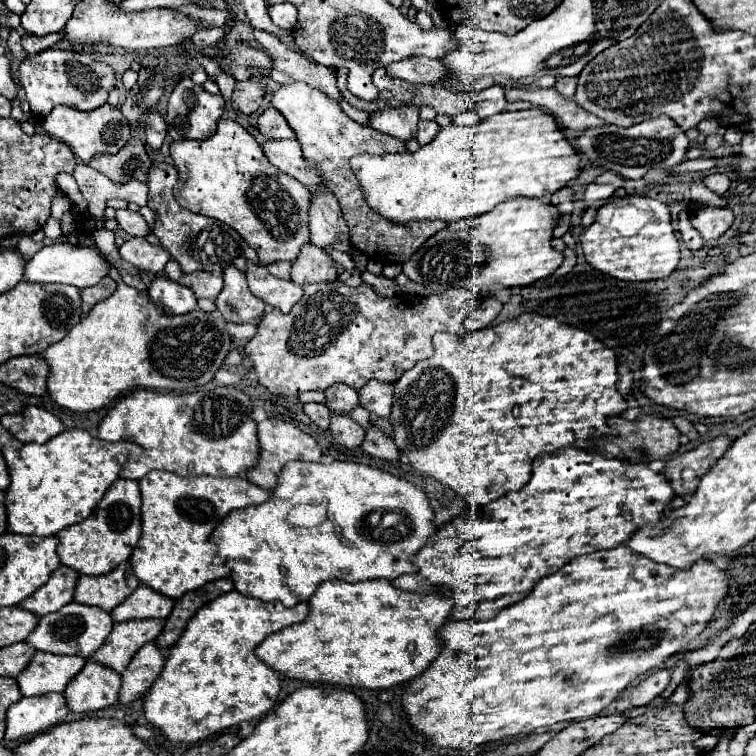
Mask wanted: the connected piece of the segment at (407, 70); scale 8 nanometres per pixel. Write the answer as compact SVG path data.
M408 57L404 61L392 63L386 67L392 77L404 79L408 83L422 83L422 85L440 85L446 79L446 67L438 59L426 57Z

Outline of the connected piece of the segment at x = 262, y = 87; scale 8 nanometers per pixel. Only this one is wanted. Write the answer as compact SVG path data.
M248 79L248 81L236 81L232 103L238 107L240 113L252 115L260 109L262 99L266 95L266 81L262 79Z

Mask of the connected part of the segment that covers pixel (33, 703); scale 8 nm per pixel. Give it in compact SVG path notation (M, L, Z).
M46 693L40 697L22 697L6 711L6 739L20 739L42 733L68 715L62 693Z

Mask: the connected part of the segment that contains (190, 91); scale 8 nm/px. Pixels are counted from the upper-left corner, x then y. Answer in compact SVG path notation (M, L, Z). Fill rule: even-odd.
M184 77L172 91L168 99L168 133L174 141L184 141L184 139L208 139L216 133L216 123L222 117L224 111L224 99L220 95L210 95L206 93L200 85L192 83L190 77Z

